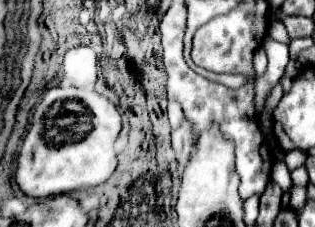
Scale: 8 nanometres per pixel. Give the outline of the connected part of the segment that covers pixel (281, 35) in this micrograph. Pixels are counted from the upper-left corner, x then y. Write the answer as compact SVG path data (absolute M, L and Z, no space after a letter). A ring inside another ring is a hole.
M275 21L271 24L269 29L269 37L287 45L290 43L290 38L287 34L287 30L281 21Z

